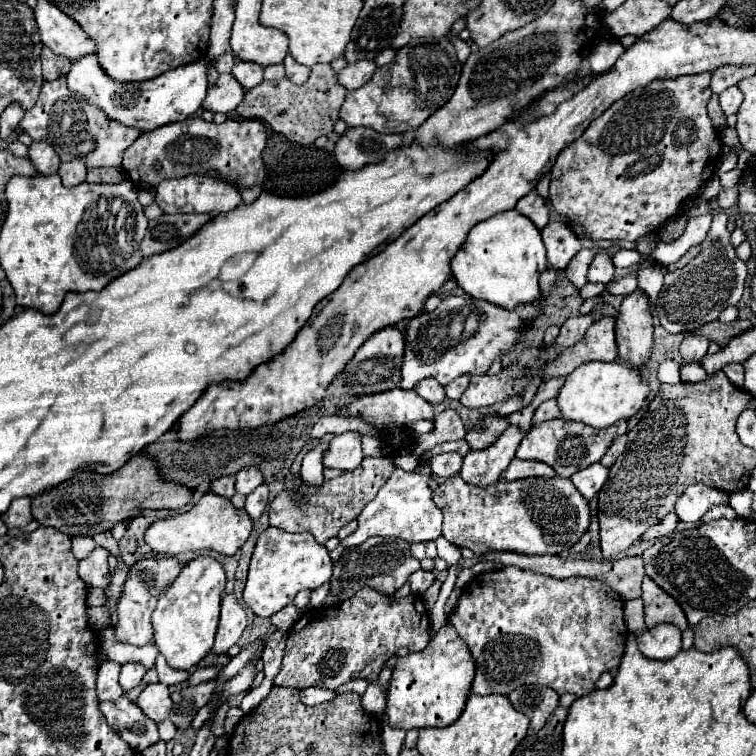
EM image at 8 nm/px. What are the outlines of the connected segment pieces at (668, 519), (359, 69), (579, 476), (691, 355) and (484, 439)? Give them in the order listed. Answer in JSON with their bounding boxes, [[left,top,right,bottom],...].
[[641,513,679,541],[337,63,377,91],[571,463,609,499],[681,335,711,361],[465,415,509,451]]

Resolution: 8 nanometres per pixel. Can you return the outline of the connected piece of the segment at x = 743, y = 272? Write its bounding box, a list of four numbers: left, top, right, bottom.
[657,213,747,335]

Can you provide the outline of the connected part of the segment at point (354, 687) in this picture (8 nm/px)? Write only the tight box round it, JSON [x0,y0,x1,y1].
[335,679,367,695]

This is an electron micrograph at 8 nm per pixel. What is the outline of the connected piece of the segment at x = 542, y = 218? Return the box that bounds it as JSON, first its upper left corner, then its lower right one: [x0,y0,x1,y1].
[515,191,549,229]

